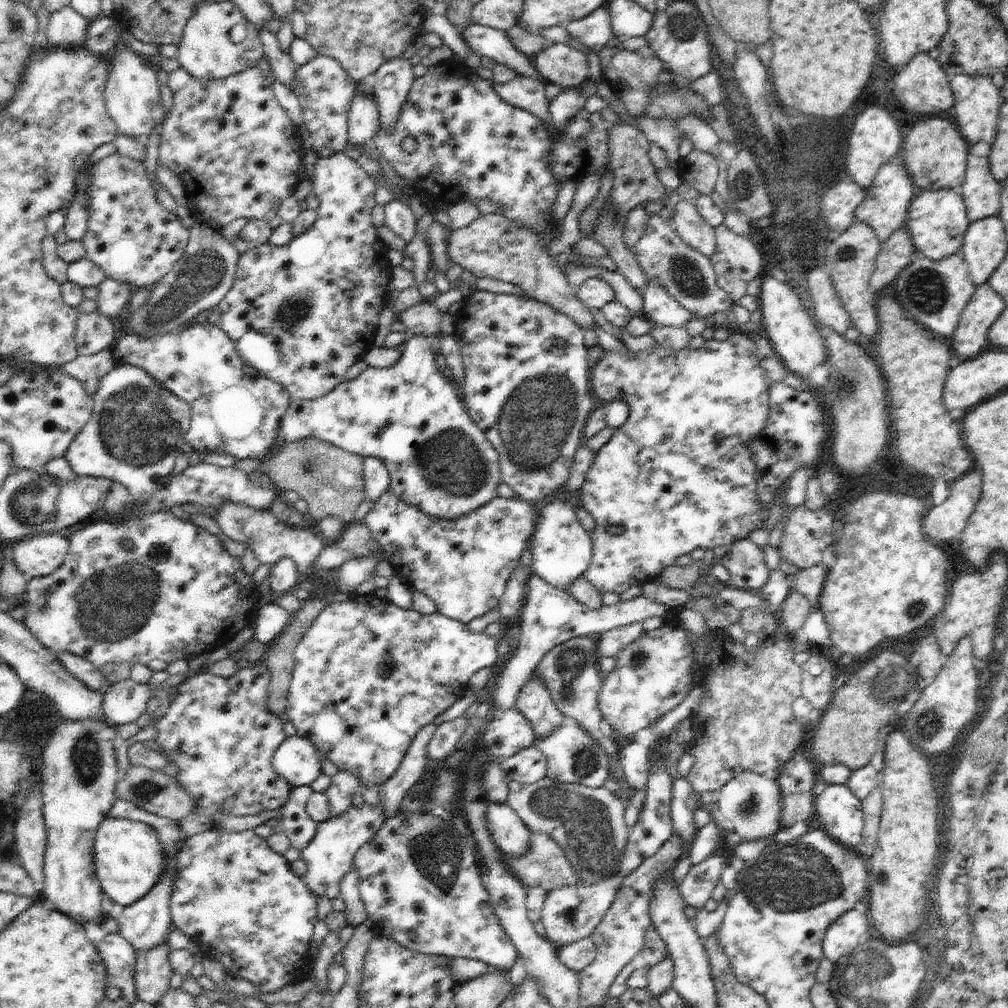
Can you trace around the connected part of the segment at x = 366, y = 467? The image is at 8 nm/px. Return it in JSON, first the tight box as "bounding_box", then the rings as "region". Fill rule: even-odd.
{"bounding_box":[363,458,391,502],"region":[[[377,458],[363,460],[363,502],[377,502],[391,488],[391,478],[385,464]]]}

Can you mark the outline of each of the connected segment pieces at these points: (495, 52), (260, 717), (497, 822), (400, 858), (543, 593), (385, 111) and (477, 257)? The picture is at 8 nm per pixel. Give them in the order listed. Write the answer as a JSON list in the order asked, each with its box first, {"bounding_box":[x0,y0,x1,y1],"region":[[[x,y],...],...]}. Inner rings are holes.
[{"bounding_box":[461,24,541,80],"region":[[[469,24],[461,32],[465,44],[473,50],[473,54],[479,54],[481,58],[487,56],[495,60],[497,64],[509,66],[511,70],[517,72],[517,76],[525,78],[537,78],[541,80],[539,72],[531,64],[531,60],[521,54],[509,40],[509,36],[503,30],[495,30],[489,26],[479,26],[479,24]]]},{"bounding_box":[155,662,291,816],"region":[[[257,662],[253,668],[243,668],[231,678],[219,678],[211,672],[199,670],[193,678],[177,686],[179,692],[175,700],[169,696],[171,704],[167,714],[155,722],[155,728],[159,730],[157,744],[165,750],[165,762],[173,762],[179,768],[175,778],[195,800],[193,814],[215,816],[219,812],[223,816],[257,816],[261,810],[273,810],[285,804],[291,784],[271,768],[271,756],[285,740],[285,734],[283,718],[273,716],[267,708],[269,680],[271,674],[263,662]]]},{"bounding_box":[485,802,531,858],"region":[[[487,802],[485,828],[493,838],[493,842],[497,844],[497,848],[503,852],[503,858],[527,854],[531,832],[507,804]]]},{"bounding_box":[353,810,519,972],"region":[[[399,810],[393,818],[385,820],[379,832],[375,832],[371,842],[359,848],[353,860],[353,870],[359,870],[359,896],[377,934],[417,954],[445,956],[449,960],[481,960],[497,972],[509,972],[519,954],[503,932],[499,918],[493,914],[493,904],[489,904],[489,894],[483,886],[483,870],[475,864],[473,852],[475,846],[471,844],[463,814],[459,814],[459,820],[447,822],[437,818],[437,814],[403,814]]]},{"bounding_box":[493,572,669,716],"region":[[[531,572],[529,580],[527,580],[527,598],[525,604],[521,606],[519,616],[519,642],[517,642],[517,650],[515,656],[507,662],[507,668],[499,674],[499,682],[497,688],[493,690],[493,710],[495,716],[499,716],[505,710],[511,710],[519,690],[523,688],[523,684],[527,684],[527,680],[531,678],[533,670],[537,668],[537,664],[541,662],[541,658],[553,650],[555,646],[571,640],[571,638],[583,638],[583,636],[603,636],[605,632],[619,628],[619,626],[629,626],[629,624],[641,624],[647,618],[667,618],[669,608],[663,604],[657,604],[645,596],[639,596],[631,602],[623,602],[619,600],[615,606],[601,606],[599,610],[589,610],[587,606],[583,606],[581,602],[577,602],[573,596],[569,596],[565,590],[561,588],[553,588],[551,584],[545,584],[545,580],[541,580],[537,574]]]},{"bounding_box":[373,58,413,130],"region":[[[393,58],[379,66],[375,72],[375,86],[373,86],[373,98],[377,102],[379,110],[379,130],[393,130],[393,124],[397,122],[397,116],[401,112],[401,106],[405,104],[405,98],[409,94],[409,88],[413,84],[409,60]]]},{"bounding_box":[447,214,599,332],"region":[[[481,214],[469,226],[451,232],[447,240],[447,256],[451,264],[469,270],[475,278],[487,276],[515,284],[527,298],[549,304],[555,312],[569,316],[575,326],[585,332],[599,328],[595,322],[595,314],[579,302],[573,290],[567,288],[567,276],[559,272],[555,258],[547,254],[547,244],[549,240],[527,228],[519,228],[517,224],[505,220],[503,214]]]}]

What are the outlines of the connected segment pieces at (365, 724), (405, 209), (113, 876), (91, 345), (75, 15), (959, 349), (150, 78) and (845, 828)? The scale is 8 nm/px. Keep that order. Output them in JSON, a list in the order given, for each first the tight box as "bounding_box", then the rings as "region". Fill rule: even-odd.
[{"bounding_box":[283,596,505,790],"region":[[[357,596],[341,604],[331,604],[313,620],[293,652],[293,678],[287,692],[283,718],[293,722],[295,736],[309,740],[337,772],[351,772],[361,782],[361,790],[383,786],[395,776],[415,734],[431,724],[437,714],[463,698],[469,678],[495,664],[495,646],[505,630],[493,638],[467,630],[467,624],[443,614],[423,616],[403,610],[387,598]]]},{"bounding_box":[383,202,417,244],"region":[[[389,202],[383,206],[383,226],[387,226],[395,236],[403,238],[407,244],[415,238],[415,232],[417,232],[417,220],[415,216],[411,214],[411,208],[403,202]]]},{"bounding_box":[95,816,165,908],"region":[[[107,816],[99,826],[95,840],[95,864],[97,876],[103,882],[105,896],[111,902],[129,908],[143,900],[147,892],[161,880],[165,866],[165,852],[159,842],[159,834],[147,822],[133,822]]]},{"bounding_box":[77,312,115,356],"region":[[[99,312],[93,314],[83,314],[79,316],[79,332],[77,332],[77,342],[79,342],[79,354],[81,356],[97,356],[103,350],[111,348],[111,342],[115,340],[115,326],[111,328],[109,322],[113,318],[103,316]]]},{"bounding_box":[47,6,91,50],"region":[[[65,6],[51,16],[47,36],[53,48],[79,50],[85,44],[85,34],[89,26],[91,26],[89,18],[85,18],[73,6]]]},{"bounding_box":[949,282,1007,360],"region":[[[987,282],[977,286],[959,316],[955,332],[949,338],[951,354],[963,356],[967,360],[979,356],[979,352],[983,352],[983,348],[989,346],[987,330],[1005,308],[1007,300],[993,292]]]},{"bounding_box":[105,42,165,140],"region":[[[117,42],[117,46],[119,46],[119,54],[115,54],[115,60],[111,62],[113,66],[113,70],[111,70],[111,80],[109,80],[109,84],[107,84],[107,94],[105,94],[105,100],[107,100],[107,110],[109,110],[109,114],[111,114],[111,118],[115,118],[115,122],[119,124],[119,134],[121,136],[131,136],[131,138],[141,138],[141,140],[145,140],[159,124],[163,124],[163,120],[165,120],[165,108],[161,106],[161,98],[159,98],[159,86],[161,86],[161,82],[157,80],[159,76],[157,76],[157,72],[153,72],[149,66],[147,66],[147,60],[145,60],[145,56],[143,54],[137,54],[137,52],[133,52],[133,50],[129,50],[127,46],[121,46],[119,42]]]},{"bounding_box":[815,786,863,850],"region":[[[827,786],[815,798],[815,816],[835,842],[855,850],[863,834],[863,804],[847,786]]]}]

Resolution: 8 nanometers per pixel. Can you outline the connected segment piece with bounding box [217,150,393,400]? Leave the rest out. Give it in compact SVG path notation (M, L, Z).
M347 150L345 152L339 152L339 154L333 154L331 158L319 158L315 162L315 176L311 180L313 184L313 192L319 200L319 206L317 206L317 218L313 222L313 226L303 232L301 236L293 238L287 246L271 246L269 242L263 244L263 246L257 246L245 254L239 256L237 260L237 270L235 270L235 278L233 278L233 286L229 288L229 292L225 294L225 298L219 302L219 308L221 308L221 322L217 324L233 342L235 342L235 348L239 352L239 356L247 362L249 368L255 368L257 374L263 374L267 376L269 380L281 384L281 388L285 388L285 392L289 394L291 400L315 400L315 398L321 398L325 394L329 394L331 390L335 390L343 378L345 378L345 372L349 370L349 366L353 362L357 362L359 358L363 358L371 346L373 346L373 338L377 334L377 318L379 318L379 312L383 310L383 306L387 304L387 296L389 296L389 280L391 280L391 264L389 264L389 248L385 246L385 242L377 236L377 228L371 224L371 212L373 212L373 190L375 190L375 180L365 174L365 170L355 162L353 154L349 154Z

